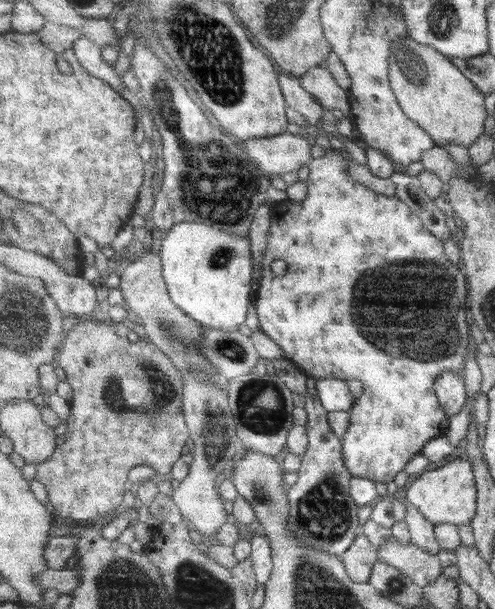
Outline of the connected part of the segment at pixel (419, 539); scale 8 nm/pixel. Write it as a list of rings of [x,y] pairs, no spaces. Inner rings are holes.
[[[406,500],[402,501],[405,507],[404,522],[406,523],[410,542],[421,548],[425,553],[435,556],[440,547],[437,545],[433,535],[434,524],[429,523],[414,505]]]

